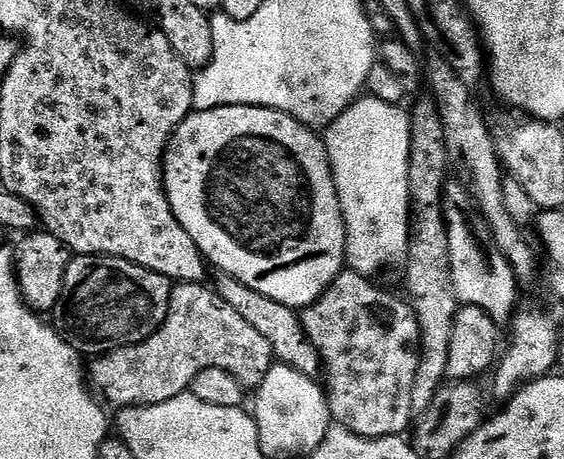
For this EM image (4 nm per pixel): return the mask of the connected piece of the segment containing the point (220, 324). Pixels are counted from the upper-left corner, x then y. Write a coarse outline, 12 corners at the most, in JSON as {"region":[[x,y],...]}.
{"region":[[175,285],[139,346],[94,366],[117,408],[187,393],[205,369],[257,388],[270,346],[205,285]]}

